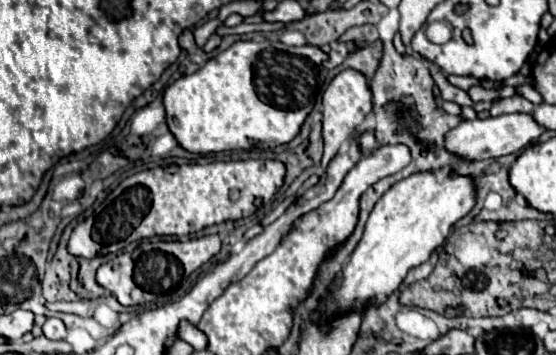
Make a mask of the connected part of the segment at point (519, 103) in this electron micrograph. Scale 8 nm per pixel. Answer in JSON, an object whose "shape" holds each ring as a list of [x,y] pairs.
{"shape":[[[509,97],[494,101],[494,105],[490,107],[490,115],[504,115],[504,113],[516,113],[516,111],[528,111],[528,101],[522,97]]]}

